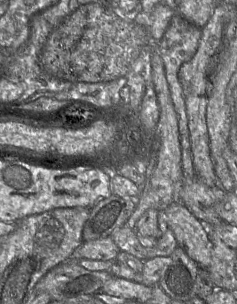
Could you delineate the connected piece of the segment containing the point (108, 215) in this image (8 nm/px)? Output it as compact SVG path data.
M110 195L89 208L82 230L83 241L105 238L126 224L136 207L136 199Z

